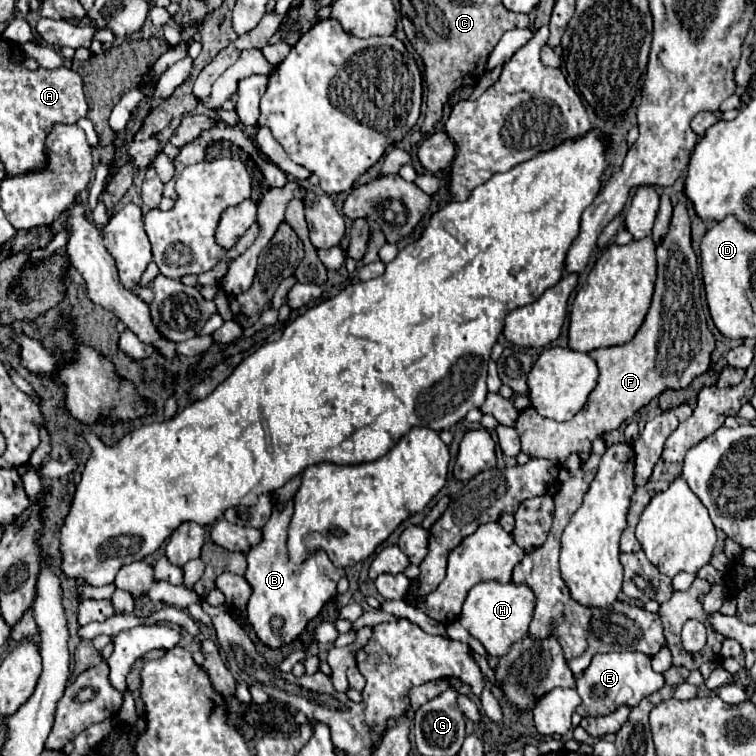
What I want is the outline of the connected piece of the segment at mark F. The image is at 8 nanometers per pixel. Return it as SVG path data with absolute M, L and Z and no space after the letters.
M676 204L668 234L656 246L658 278L652 306L646 314L644 324L628 344L598 348L590 352L598 364L600 378L586 406L572 420L556 422L544 418L532 406L520 412L514 428L520 434L522 452L534 458L546 458L554 464L564 462L572 452L586 460L590 456L594 438L616 430L622 422L630 420L642 406L646 406L664 390L686 388L696 376L708 370L716 340L706 324L704 284L698 276L698 262L690 242L690 218L686 206Z

